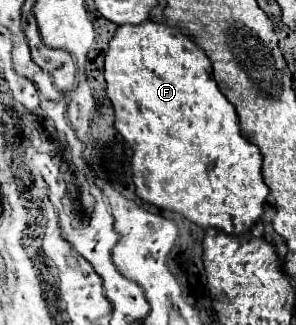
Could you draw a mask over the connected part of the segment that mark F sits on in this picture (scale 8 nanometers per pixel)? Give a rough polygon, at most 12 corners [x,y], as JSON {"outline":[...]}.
{"outline":[[159,22],[105,54],[141,200],[245,234],[269,188],[211,62]]}

